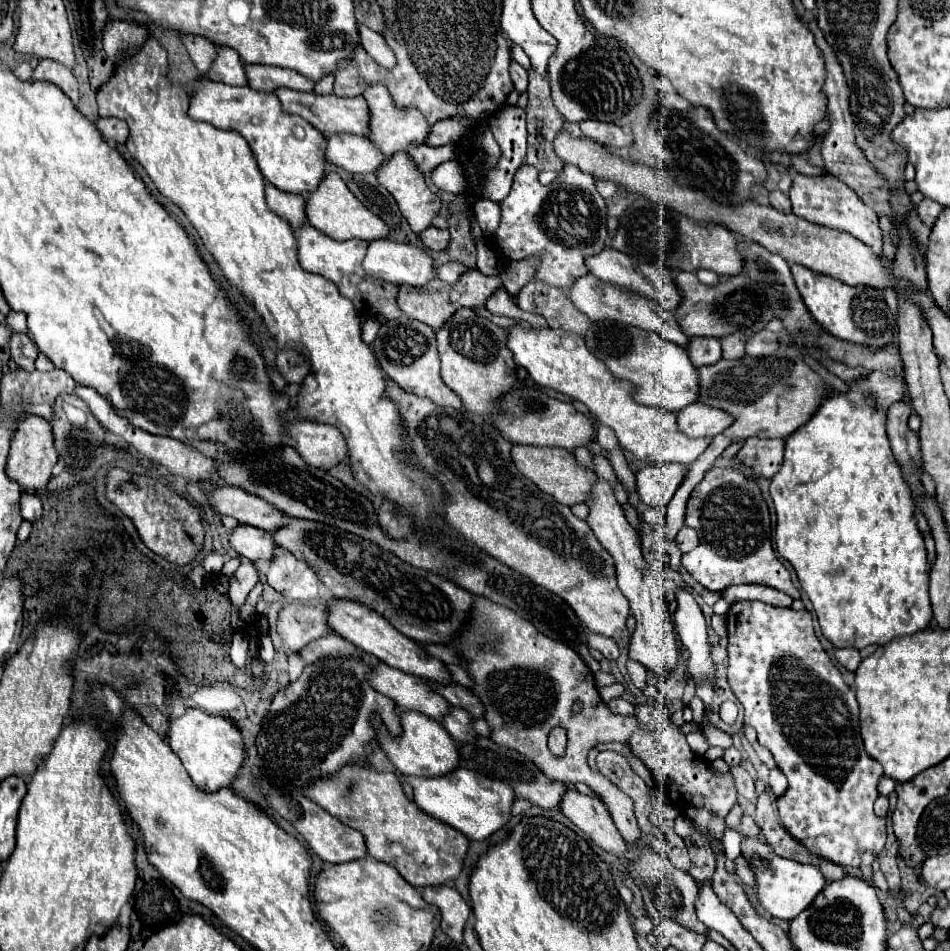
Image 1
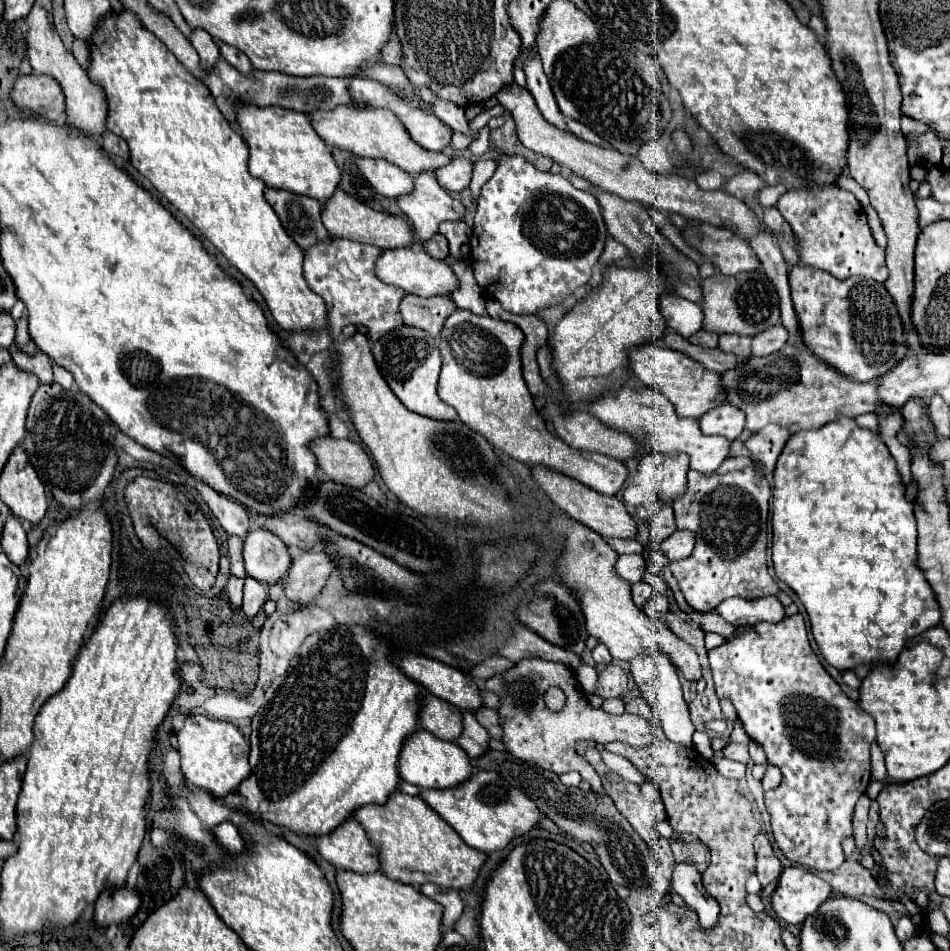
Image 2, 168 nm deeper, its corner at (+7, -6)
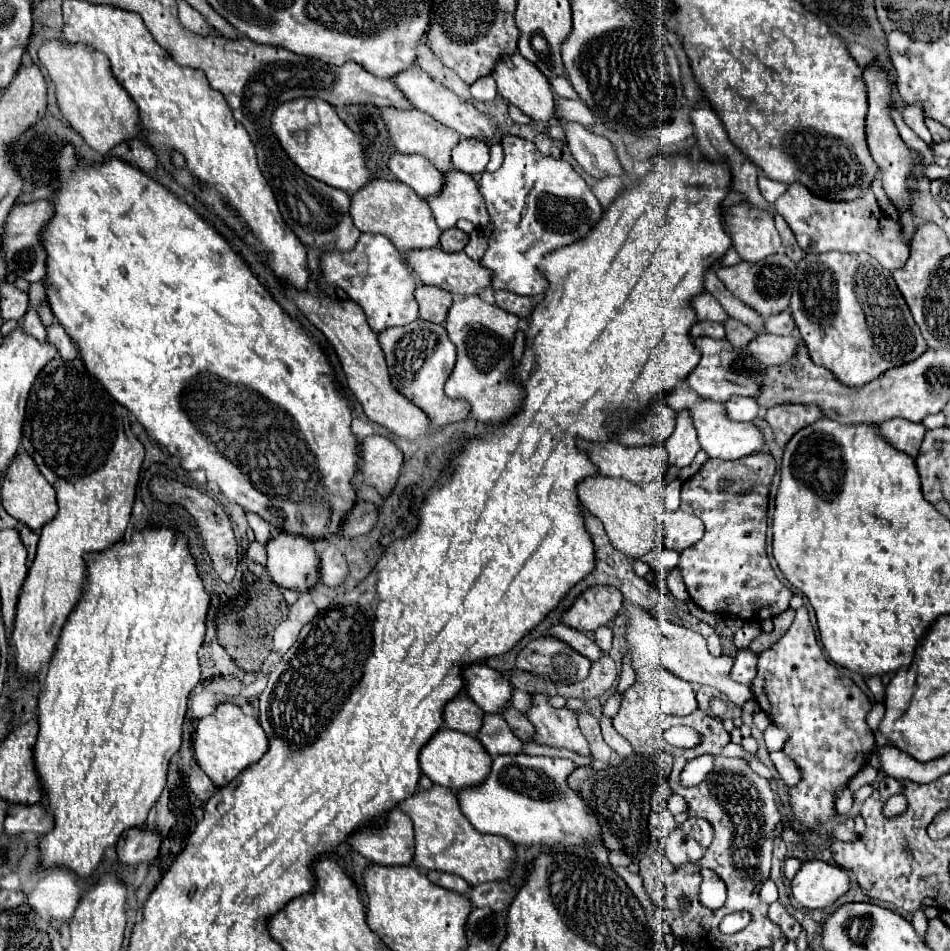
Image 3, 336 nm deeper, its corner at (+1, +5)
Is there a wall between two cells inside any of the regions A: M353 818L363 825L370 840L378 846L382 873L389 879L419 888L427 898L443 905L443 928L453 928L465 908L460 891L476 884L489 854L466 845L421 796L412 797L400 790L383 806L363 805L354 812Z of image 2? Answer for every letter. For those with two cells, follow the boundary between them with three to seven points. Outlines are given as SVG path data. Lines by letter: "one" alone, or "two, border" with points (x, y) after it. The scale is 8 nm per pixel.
A: two, border (418, 887), (424, 882), (431, 882), (459, 891)

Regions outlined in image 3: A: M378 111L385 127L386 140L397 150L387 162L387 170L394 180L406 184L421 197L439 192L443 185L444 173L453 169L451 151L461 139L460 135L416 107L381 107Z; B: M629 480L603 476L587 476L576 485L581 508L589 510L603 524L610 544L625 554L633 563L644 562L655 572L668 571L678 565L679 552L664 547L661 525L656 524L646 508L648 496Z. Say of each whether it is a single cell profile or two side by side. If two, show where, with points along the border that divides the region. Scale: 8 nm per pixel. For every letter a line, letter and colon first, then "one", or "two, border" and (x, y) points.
A: two, border (397, 152), (419, 153), (443, 173)
B: two, border (663, 547), (643, 553), (632, 560)

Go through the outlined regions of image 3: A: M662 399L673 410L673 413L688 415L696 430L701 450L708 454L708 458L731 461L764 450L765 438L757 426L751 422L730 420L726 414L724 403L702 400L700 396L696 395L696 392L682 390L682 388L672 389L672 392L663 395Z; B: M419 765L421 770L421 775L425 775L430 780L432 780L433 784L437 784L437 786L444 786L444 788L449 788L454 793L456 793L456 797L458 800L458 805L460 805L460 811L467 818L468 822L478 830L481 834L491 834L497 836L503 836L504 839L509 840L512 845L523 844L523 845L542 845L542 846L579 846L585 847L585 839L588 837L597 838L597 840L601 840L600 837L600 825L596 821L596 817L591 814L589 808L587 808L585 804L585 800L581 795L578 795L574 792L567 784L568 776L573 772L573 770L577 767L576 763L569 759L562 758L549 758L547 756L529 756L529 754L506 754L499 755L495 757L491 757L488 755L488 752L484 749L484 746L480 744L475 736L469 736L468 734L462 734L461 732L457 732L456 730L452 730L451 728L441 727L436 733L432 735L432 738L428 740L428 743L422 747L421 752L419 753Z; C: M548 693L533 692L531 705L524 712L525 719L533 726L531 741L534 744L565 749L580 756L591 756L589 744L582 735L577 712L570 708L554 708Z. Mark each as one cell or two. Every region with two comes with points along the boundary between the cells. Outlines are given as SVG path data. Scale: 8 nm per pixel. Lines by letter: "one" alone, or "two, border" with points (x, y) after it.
A: one
B: two, border (493, 757), (489, 771), (482, 780), (468, 787), (464, 786), (454, 792)
C: one

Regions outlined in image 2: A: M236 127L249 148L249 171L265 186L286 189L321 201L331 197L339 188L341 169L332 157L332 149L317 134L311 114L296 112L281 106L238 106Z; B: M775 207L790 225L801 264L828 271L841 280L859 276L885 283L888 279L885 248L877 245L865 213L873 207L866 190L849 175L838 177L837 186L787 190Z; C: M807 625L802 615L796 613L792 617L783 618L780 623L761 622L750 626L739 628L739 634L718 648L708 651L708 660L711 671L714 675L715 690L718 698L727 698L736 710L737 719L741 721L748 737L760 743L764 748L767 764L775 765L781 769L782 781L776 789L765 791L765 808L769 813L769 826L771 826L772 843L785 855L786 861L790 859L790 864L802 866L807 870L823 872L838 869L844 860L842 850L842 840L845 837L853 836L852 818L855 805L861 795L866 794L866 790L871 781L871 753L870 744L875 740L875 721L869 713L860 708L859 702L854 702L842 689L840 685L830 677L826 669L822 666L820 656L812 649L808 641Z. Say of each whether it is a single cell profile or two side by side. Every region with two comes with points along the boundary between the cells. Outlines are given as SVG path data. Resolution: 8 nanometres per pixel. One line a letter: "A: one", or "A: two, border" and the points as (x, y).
A: one
B: two, border (837, 186), (839, 185), (849, 190), (864, 211)
C: one

